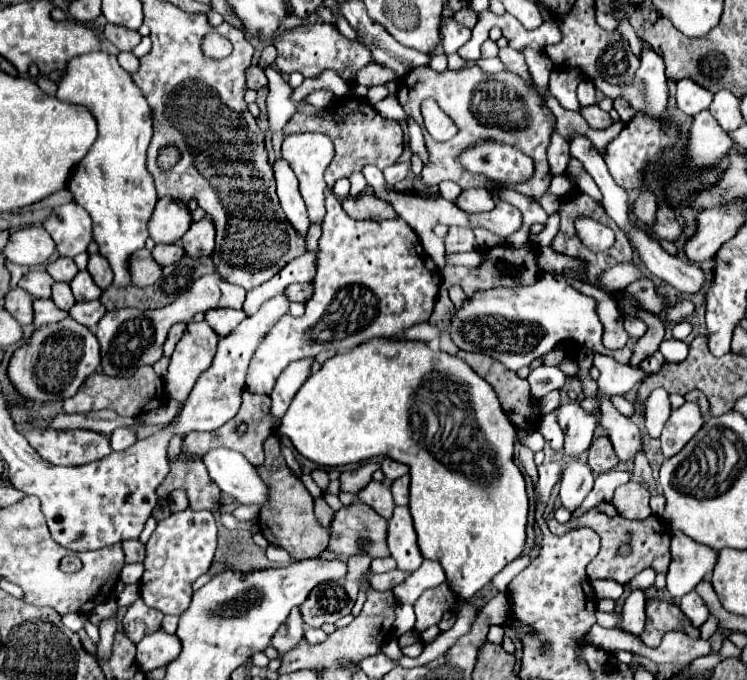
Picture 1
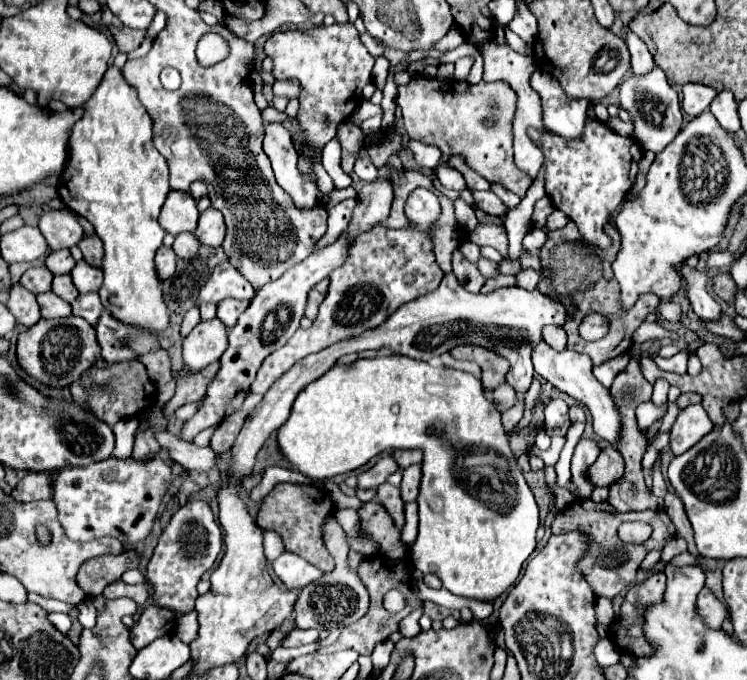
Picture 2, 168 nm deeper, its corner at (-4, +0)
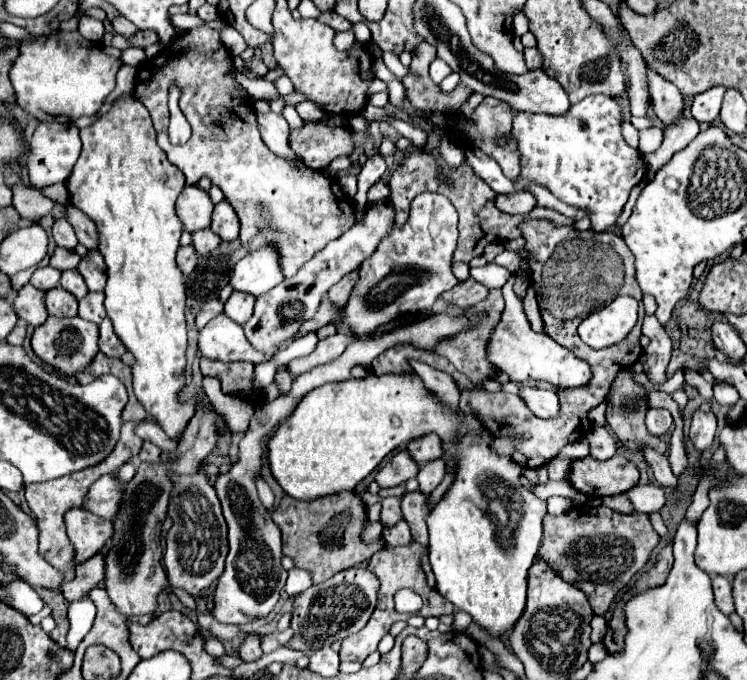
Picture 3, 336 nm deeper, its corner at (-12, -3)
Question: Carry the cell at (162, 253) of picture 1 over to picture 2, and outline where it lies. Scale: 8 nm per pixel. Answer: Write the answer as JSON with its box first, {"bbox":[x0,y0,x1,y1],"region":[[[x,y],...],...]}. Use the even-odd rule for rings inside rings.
{"bbox":[172,233,200,259],"region":[[[180,233],[180,235],[176,235],[176,241],[174,241],[172,247],[174,247],[178,257],[190,259],[190,257],[194,257],[198,253],[200,241],[192,233]]]}

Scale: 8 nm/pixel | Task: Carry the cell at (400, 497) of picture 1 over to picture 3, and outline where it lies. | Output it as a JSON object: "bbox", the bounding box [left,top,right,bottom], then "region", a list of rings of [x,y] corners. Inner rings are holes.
{"bbox":[418,458,446,494],"region":[[[442,458],[438,460],[432,460],[432,462],[426,462],[420,466],[420,472],[418,472],[418,482],[420,482],[420,492],[422,494],[430,494],[444,478],[446,474],[446,464]]]}

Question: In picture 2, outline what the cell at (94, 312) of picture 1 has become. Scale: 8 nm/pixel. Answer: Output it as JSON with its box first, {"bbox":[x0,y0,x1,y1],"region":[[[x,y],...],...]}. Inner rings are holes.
{"bbox":[72,293,104,325],"region":[[[86,293],[86,295],[78,295],[72,301],[72,315],[86,319],[90,325],[96,325],[96,321],[100,319],[104,307],[100,303],[98,293]]]}

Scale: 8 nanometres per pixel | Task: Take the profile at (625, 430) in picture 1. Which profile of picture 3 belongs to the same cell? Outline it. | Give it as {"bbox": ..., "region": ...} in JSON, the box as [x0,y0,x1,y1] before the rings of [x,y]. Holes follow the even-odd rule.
{"bbox":[488,272,592,388],"region":[[[512,272],[508,284],[504,284],[502,294],[506,300],[502,320],[496,326],[496,332],[490,338],[488,344],[488,360],[502,372],[510,376],[512,382],[528,382],[528,380],[544,380],[554,384],[556,388],[584,388],[590,384],[592,370],[590,366],[576,358],[572,352],[568,352],[564,346],[556,344],[548,334],[536,334],[532,332],[528,318],[522,310],[522,302],[516,298],[512,286],[514,286],[516,274]]]}

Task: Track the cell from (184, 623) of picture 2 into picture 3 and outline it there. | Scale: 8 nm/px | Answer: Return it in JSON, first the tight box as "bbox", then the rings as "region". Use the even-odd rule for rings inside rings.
{"bbox":[204,638,226,656],"region":[[[206,638],[204,650],[206,650],[210,656],[222,656],[222,654],[226,654],[226,652],[224,652],[224,646],[222,646],[222,642],[220,642],[218,638]]]}

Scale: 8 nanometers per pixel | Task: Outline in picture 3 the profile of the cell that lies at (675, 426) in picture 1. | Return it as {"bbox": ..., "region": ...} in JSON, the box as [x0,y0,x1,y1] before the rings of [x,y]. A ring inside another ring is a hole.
{"bbox":[688,412,716,452],"region":[[[694,412],[688,436],[698,452],[712,448],[716,438],[716,416],[712,412]]]}

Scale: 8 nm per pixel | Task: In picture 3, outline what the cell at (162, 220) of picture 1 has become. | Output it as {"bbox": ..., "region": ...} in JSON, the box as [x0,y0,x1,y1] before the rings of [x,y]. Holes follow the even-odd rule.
{"bbox":[176,186,212,232],"region":[[[186,186],[176,200],[176,214],[184,224],[186,232],[196,232],[210,226],[212,208],[208,192],[202,192],[196,186]]]}

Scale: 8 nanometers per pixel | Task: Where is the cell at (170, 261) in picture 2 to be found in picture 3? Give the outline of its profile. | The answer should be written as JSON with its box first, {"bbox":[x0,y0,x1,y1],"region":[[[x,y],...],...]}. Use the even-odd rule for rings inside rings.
{"bbox":[176,246,198,276],"region":[[[184,246],[184,248],[178,248],[178,256],[176,256],[176,264],[180,268],[180,272],[184,276],[188,276],[194,268],[196,268],[196,262],[198,262],[198,254],[192,246]]]}

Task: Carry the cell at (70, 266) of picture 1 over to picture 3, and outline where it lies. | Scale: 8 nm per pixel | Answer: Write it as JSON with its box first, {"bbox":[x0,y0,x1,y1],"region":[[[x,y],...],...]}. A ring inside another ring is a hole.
{"bbox":[50,248,80,270],"region":[[[56,248],[56,252],[50,258],[50,266],[56,270],[76,270],[80,264],[80,256],[74,250],[66,248]]]}

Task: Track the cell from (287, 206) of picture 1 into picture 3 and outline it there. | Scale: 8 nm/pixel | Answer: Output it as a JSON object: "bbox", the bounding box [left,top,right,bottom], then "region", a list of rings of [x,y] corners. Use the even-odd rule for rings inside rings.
{"bbox":[256,114,300,164],"region":[[[256,114],[258,116],[258,128],[262,134],[264,144],[276,154],[276,156],[284,156],[284,160],[288,160],[290,164],[298,164],[300,158],[296,156],[296,152],[292,152],[292,148],[288,146],[288,136],[290,136],[290,126],[284,120],[284,116],[280,114]]]}

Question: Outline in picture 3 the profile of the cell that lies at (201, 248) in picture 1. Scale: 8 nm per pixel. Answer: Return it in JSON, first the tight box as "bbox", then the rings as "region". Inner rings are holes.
{"bbox":[210,200,240,242],"region":[[[222,200],[220,204],[214,206],[210,230],[212,230],[214,234],[218,234],[224,242],[232,242],[232,240],[238,238],[238,230],[240,230],[238,216],[236,216],[234,208],[232,208],[226,200]]]}

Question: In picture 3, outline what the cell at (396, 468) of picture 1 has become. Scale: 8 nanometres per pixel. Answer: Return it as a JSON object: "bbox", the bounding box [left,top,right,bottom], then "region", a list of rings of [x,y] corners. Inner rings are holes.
{"bbox":[408,434,442,464],"region":[[[428,434],[428,436],[422,436],[422,438],[416,438],[408,444],[408,454],[418,462],[418,464],[424,464],[424,462],[430,462],[430,460],[436,460],[436,458],[442,458],[442,444],[440,444],[440,438],[436,434]]]}

